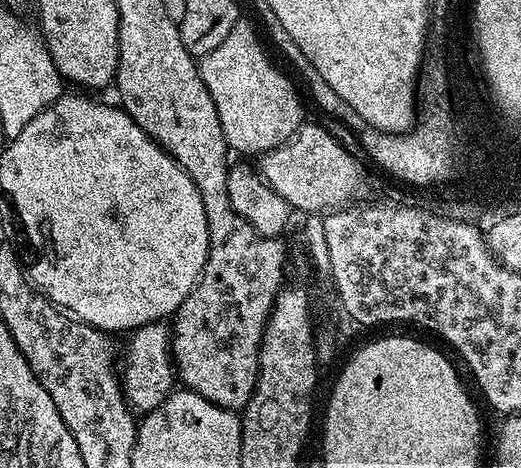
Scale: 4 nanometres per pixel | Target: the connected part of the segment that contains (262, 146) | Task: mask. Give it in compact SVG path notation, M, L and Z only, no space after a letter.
M247 18L237 20L234 30L199 61L198 67L210 98L214 98L222 134L233 153L263 154L296 135L302 123L296 88L272 65Z

